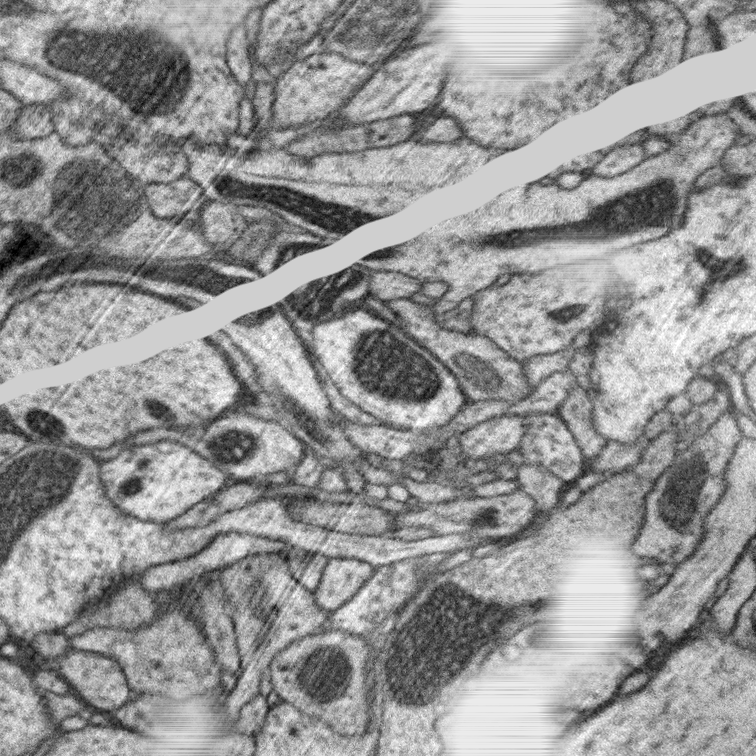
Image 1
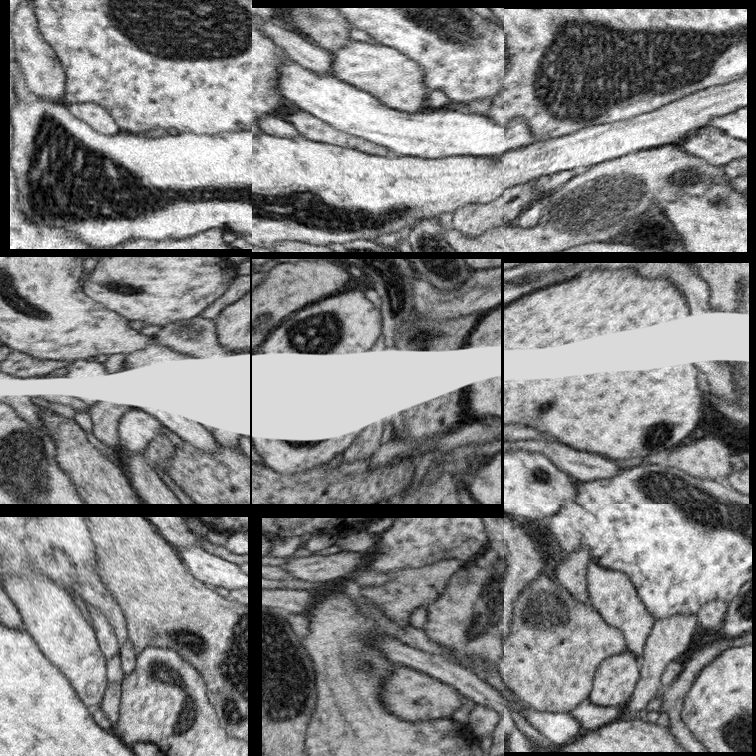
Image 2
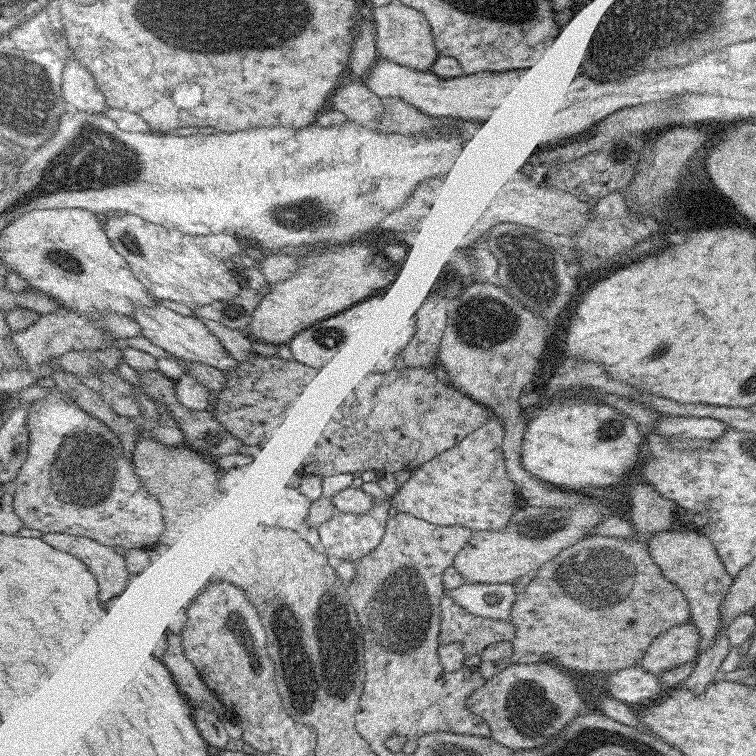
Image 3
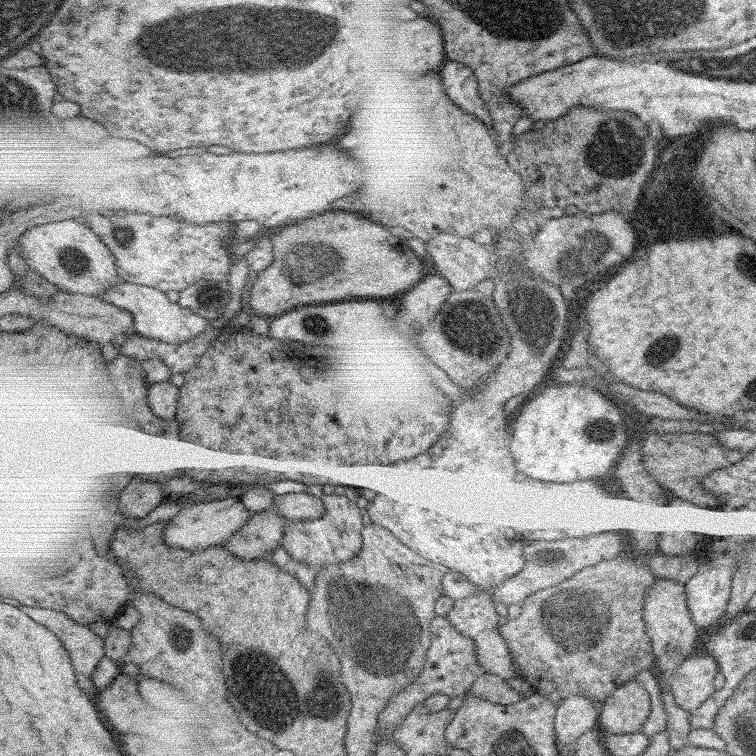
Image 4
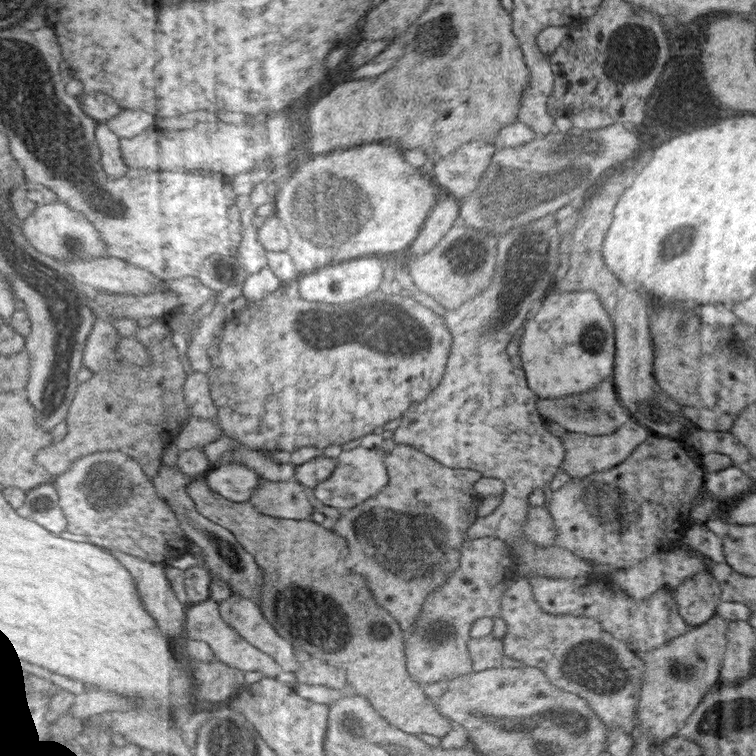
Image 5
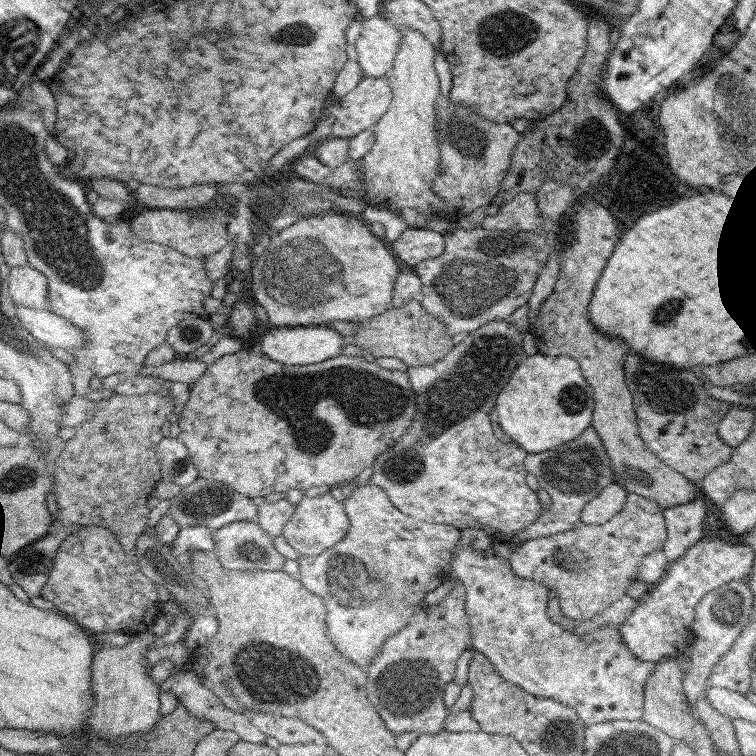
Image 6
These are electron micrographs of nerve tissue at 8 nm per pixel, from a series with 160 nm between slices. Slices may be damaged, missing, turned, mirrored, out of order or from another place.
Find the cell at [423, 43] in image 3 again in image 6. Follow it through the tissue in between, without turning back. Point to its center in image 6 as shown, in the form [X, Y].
[378, 46]

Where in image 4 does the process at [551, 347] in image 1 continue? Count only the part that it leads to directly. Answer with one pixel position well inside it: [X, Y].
[163, 251]

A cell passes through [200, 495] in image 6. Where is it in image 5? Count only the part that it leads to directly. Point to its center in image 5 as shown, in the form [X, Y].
[261, 461]

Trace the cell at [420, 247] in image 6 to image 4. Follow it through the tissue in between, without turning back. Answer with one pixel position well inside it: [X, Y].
[459, 526]

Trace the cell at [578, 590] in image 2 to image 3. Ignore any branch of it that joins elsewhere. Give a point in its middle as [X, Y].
[653, 514]

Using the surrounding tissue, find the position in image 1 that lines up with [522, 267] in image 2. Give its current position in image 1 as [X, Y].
[151, 255]

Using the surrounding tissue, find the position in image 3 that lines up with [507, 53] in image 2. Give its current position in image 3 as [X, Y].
[526, 13]

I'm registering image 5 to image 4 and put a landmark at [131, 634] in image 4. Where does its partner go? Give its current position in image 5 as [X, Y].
[199, 565]

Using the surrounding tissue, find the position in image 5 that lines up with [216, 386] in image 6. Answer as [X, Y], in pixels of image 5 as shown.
[246, 324]

